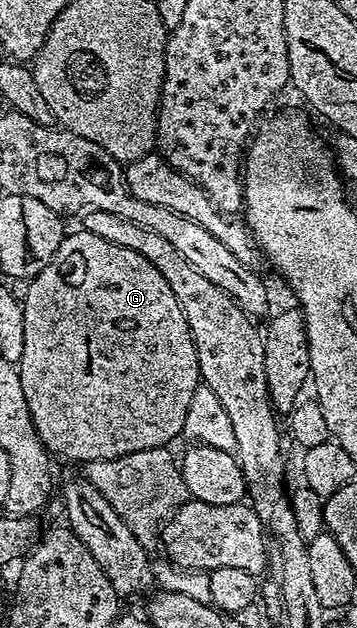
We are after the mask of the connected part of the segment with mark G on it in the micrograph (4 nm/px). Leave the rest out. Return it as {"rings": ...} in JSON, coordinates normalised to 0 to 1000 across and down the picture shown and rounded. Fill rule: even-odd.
{"rings":[[[241,368],[196,369],[165,387],[165,400],[154,400],[143,419],[132,419],[132,425],[120,425],[120,432],[109,432],[109,438],[81,447],[76,476],[59,486],[59,494],[64,495],[64,565],[53,576],[53,592],[64,610],[64,629],[76,635],[76,648],[98,686],[151,729],[174,728],[182,734],[241,734],[241,737],[308,734],[333,731],[345,725],[367,725],[378,718],[448,715],[471,710],[476,707],[471,702],[510,694],[515,669],[524,667],[538,631],[566,611],[557,572],[529,516],[501,489],[501,476],[490,476],[490,463],[479,463],[462,436],[448,435],[412,412],[401,412],[401,406],[300,385]]]}

